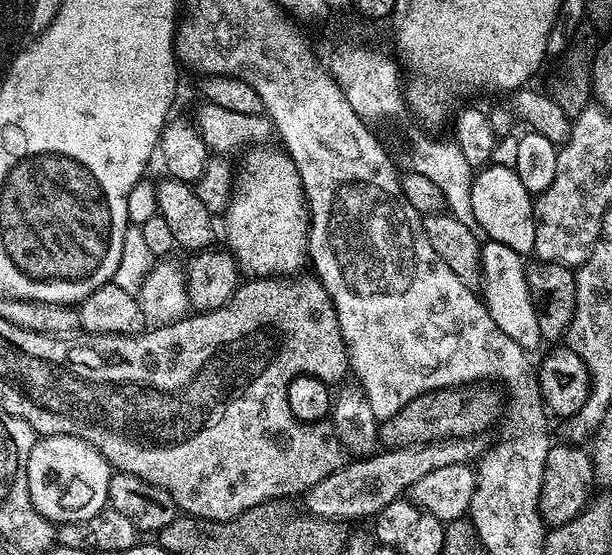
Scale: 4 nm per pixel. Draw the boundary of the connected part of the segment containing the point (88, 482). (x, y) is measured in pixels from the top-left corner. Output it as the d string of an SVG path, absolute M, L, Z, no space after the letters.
M42 436L33 445L27 471L35 478L35 500L39 503L40 513L54 523L86 521L110 504L109 484L114 470L94 445L78 437Z

